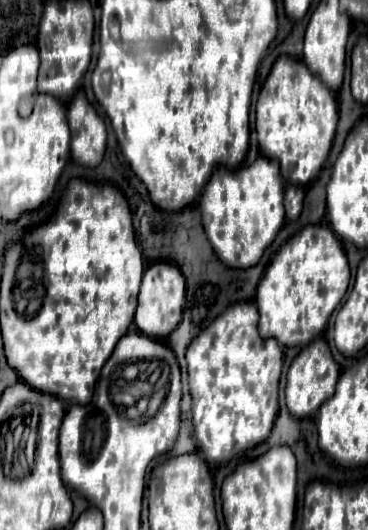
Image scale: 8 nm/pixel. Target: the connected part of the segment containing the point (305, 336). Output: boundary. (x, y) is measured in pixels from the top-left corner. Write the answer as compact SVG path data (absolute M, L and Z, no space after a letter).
M307 225L277 251L257 285L255 303L259 309L261 337L275 337L285 347L307 345L323 333L331 313L349 287L347 255L333 231L325 225Z

